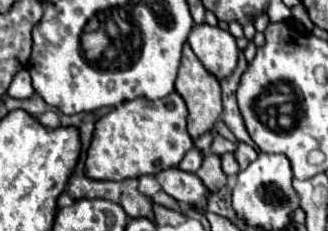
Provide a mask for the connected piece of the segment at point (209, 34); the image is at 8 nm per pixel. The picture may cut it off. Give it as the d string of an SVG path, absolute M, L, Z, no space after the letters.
M207 23L195 25L189 35L189 45L203 63L203 67L219 81L235 71L239 49L235 37L229 31L209 27Z

